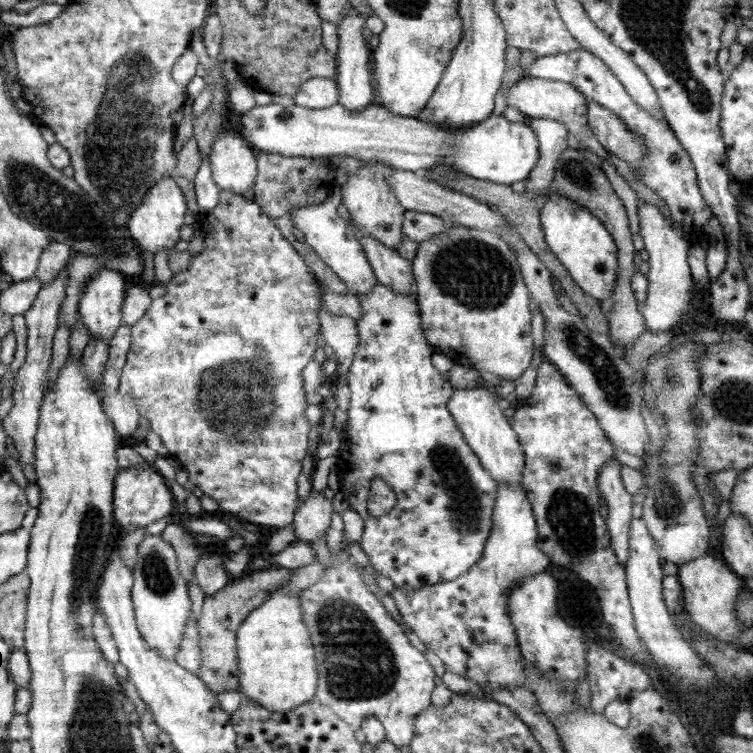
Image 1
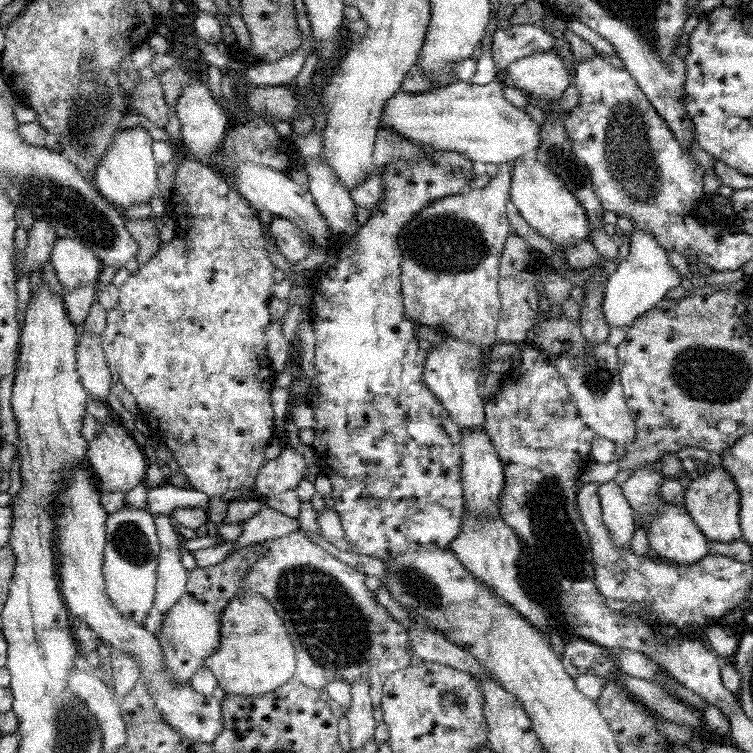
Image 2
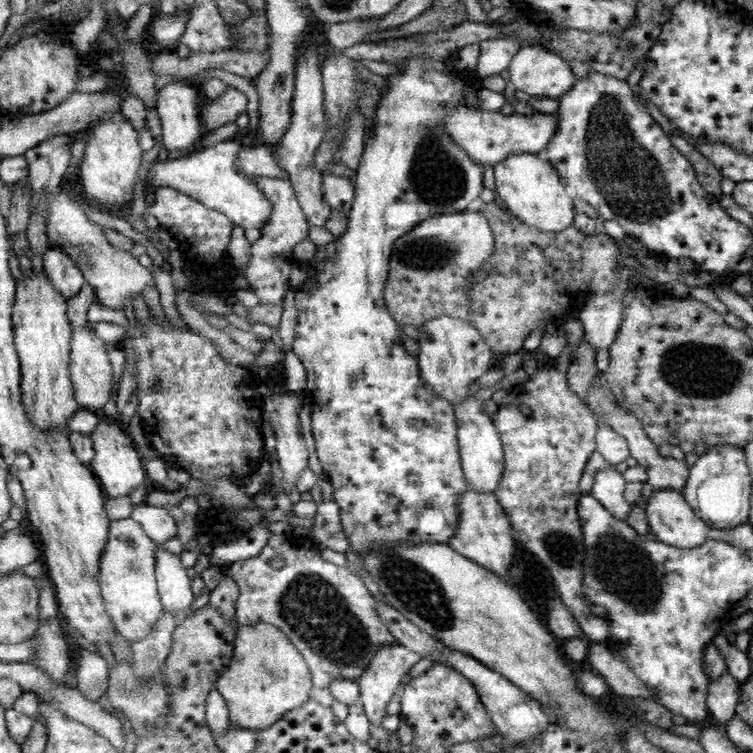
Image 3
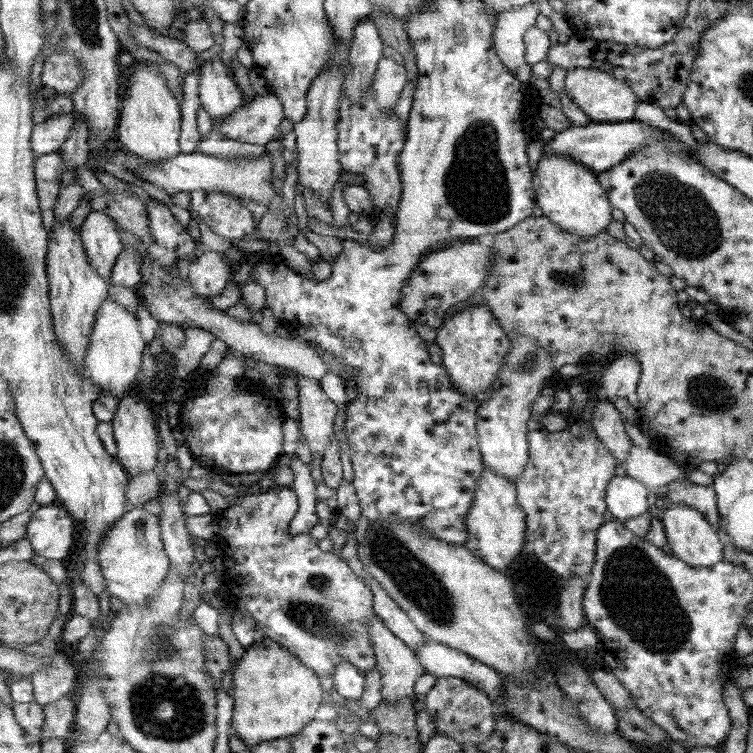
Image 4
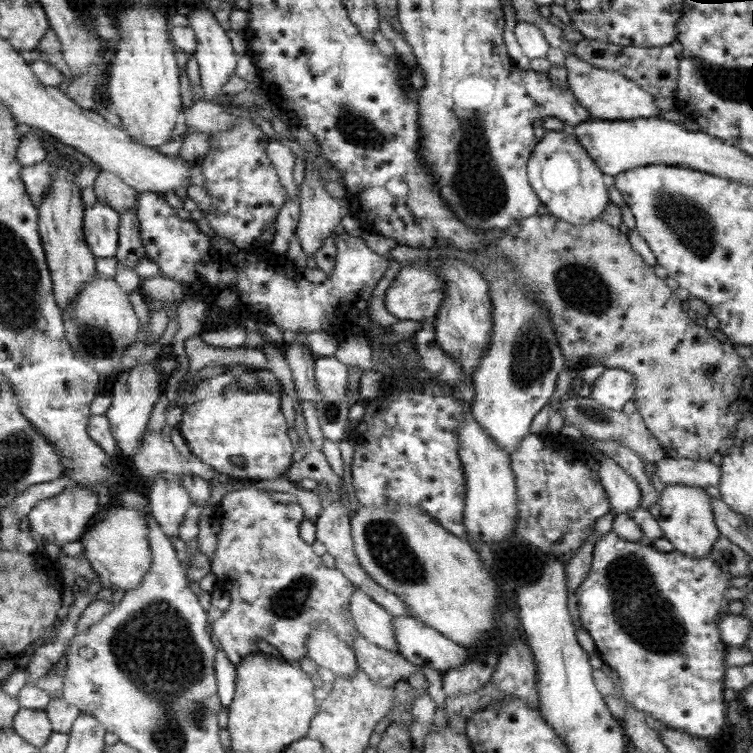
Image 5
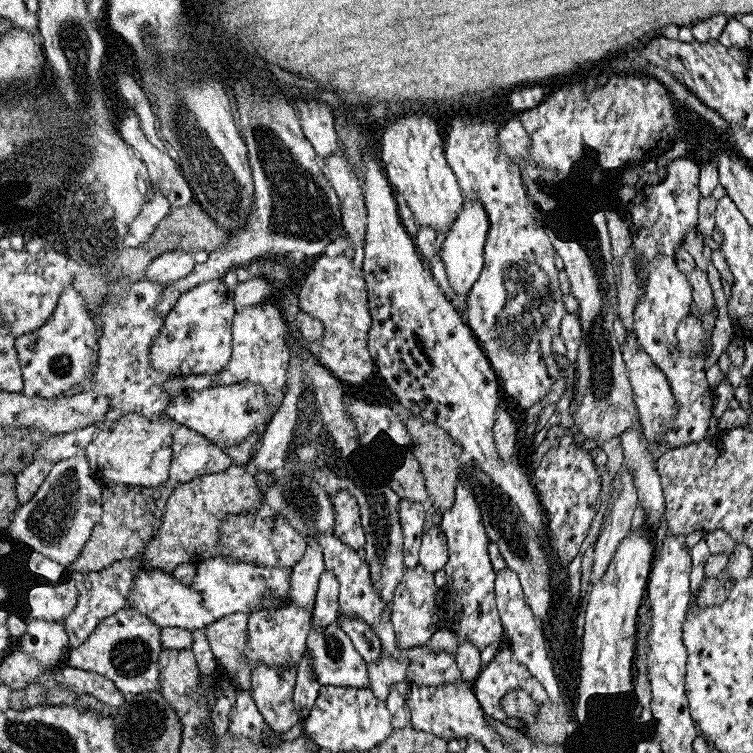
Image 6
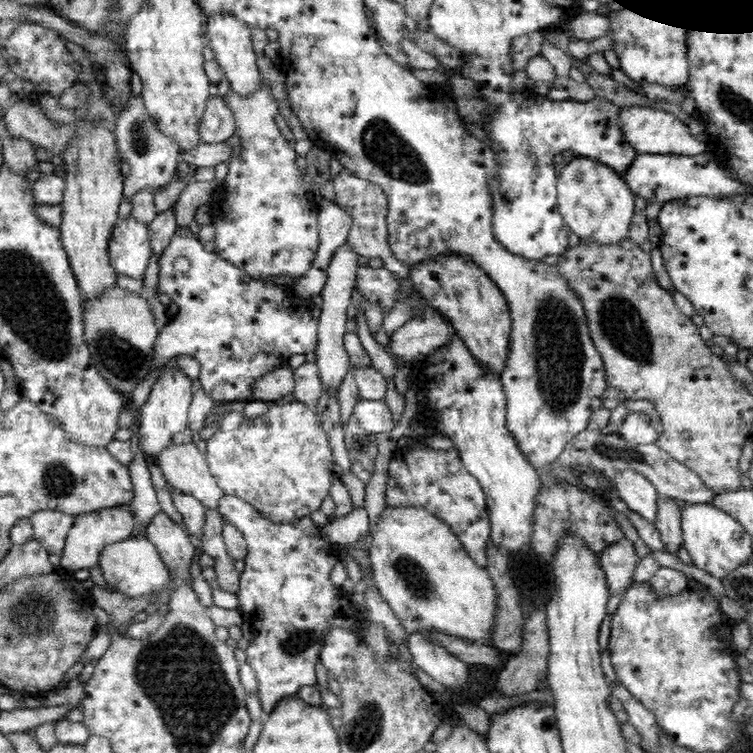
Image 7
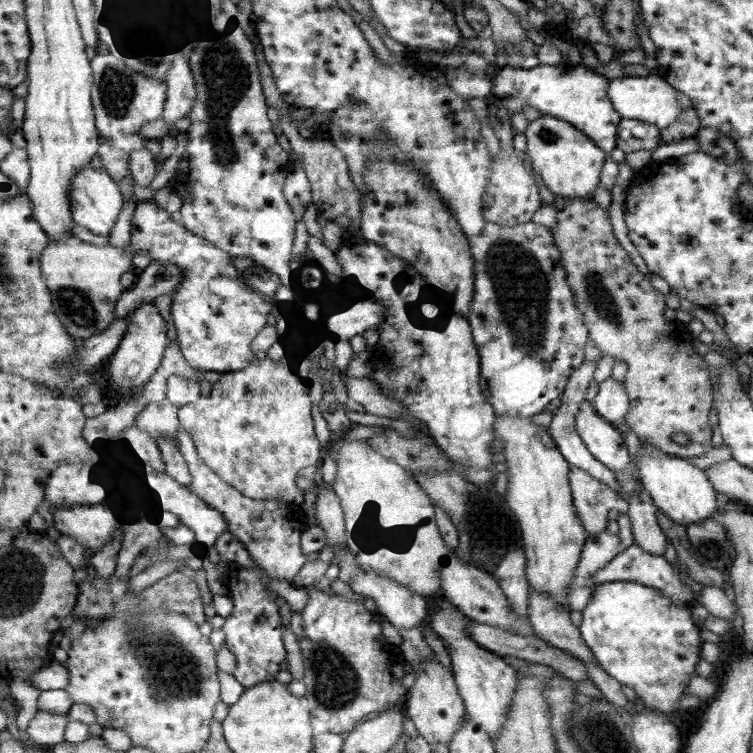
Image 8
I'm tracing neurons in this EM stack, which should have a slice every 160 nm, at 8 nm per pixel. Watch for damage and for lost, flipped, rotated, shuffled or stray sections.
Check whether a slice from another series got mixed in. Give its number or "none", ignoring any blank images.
6

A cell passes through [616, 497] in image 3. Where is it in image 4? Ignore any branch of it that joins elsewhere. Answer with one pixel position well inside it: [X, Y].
[626, 499]

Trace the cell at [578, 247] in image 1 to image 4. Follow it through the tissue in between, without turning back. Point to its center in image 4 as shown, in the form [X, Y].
[568, 193]

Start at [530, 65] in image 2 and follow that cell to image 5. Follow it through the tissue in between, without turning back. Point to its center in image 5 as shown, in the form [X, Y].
[606, 96]

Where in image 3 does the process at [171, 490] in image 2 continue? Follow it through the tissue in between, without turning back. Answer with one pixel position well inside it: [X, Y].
[160, 525]

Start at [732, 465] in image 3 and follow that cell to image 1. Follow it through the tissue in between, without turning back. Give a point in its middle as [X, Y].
[739, 551]

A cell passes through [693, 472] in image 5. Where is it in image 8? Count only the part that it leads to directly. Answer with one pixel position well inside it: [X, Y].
[742, 486]

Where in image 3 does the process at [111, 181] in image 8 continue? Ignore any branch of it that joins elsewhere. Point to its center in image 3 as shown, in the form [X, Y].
[64, 272]

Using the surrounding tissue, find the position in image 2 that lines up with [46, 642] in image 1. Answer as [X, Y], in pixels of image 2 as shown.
[21, 620]

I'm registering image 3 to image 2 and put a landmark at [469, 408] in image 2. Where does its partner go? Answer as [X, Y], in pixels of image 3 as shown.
[468, 415]

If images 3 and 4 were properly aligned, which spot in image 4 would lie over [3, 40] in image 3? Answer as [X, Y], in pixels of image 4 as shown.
[52, 31]

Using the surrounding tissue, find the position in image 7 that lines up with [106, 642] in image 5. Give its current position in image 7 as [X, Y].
[134, 674]

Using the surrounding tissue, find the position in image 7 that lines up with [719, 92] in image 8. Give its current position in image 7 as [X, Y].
[749, 126]

